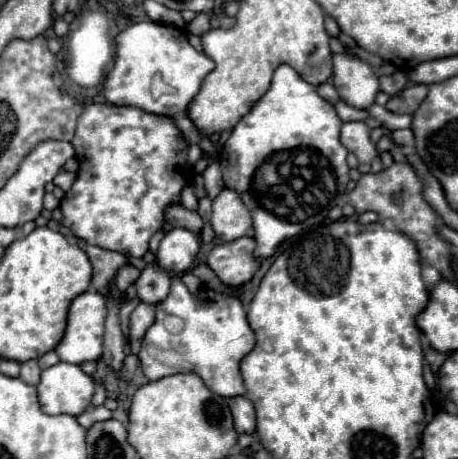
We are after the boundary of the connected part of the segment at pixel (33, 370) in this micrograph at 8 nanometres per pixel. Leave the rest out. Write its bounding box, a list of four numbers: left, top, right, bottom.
[19,360,41,386]

